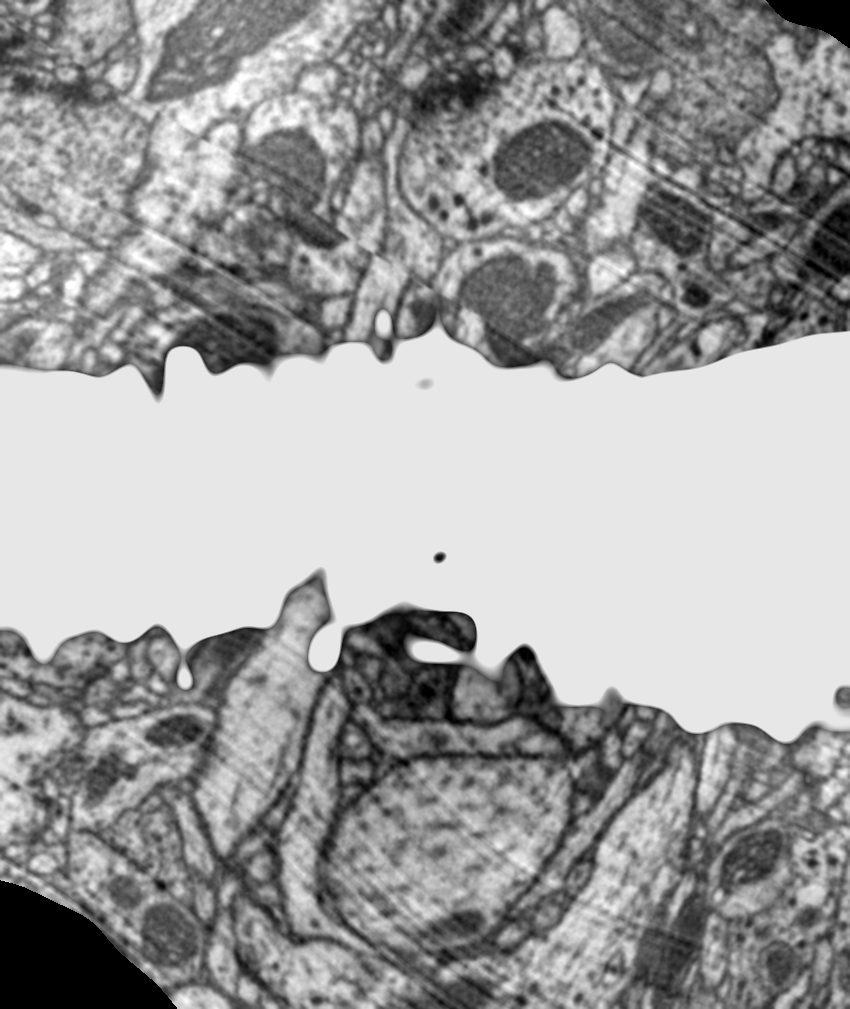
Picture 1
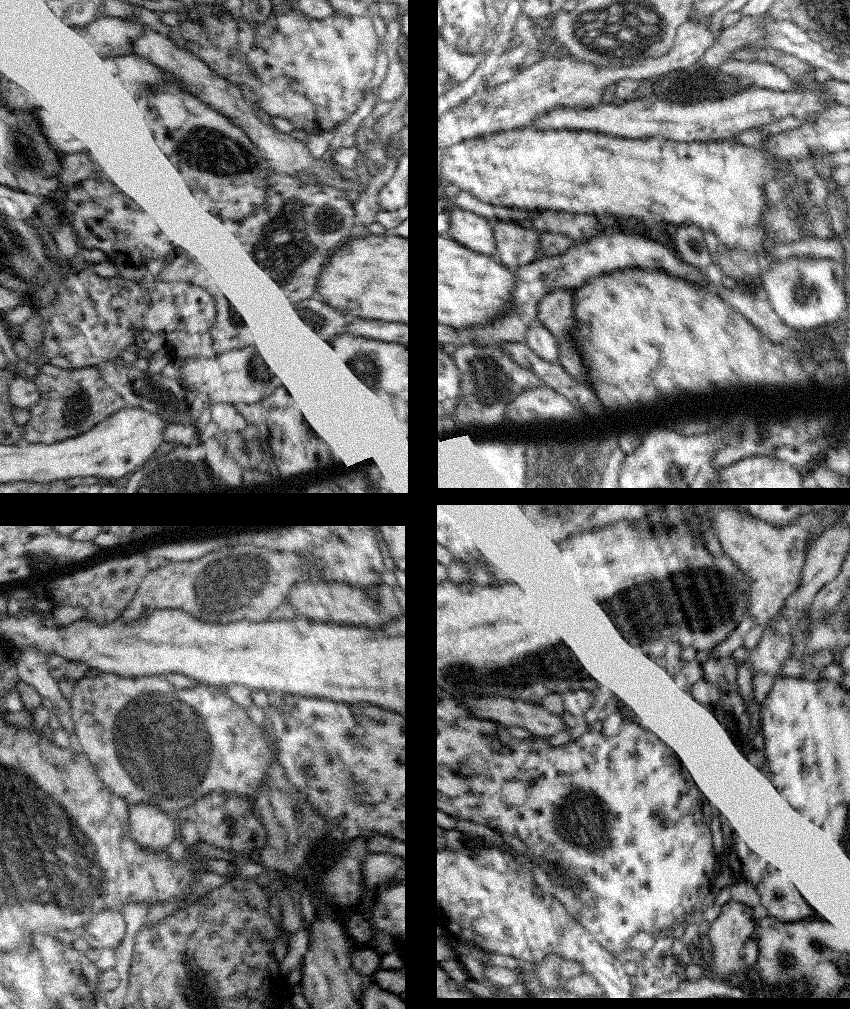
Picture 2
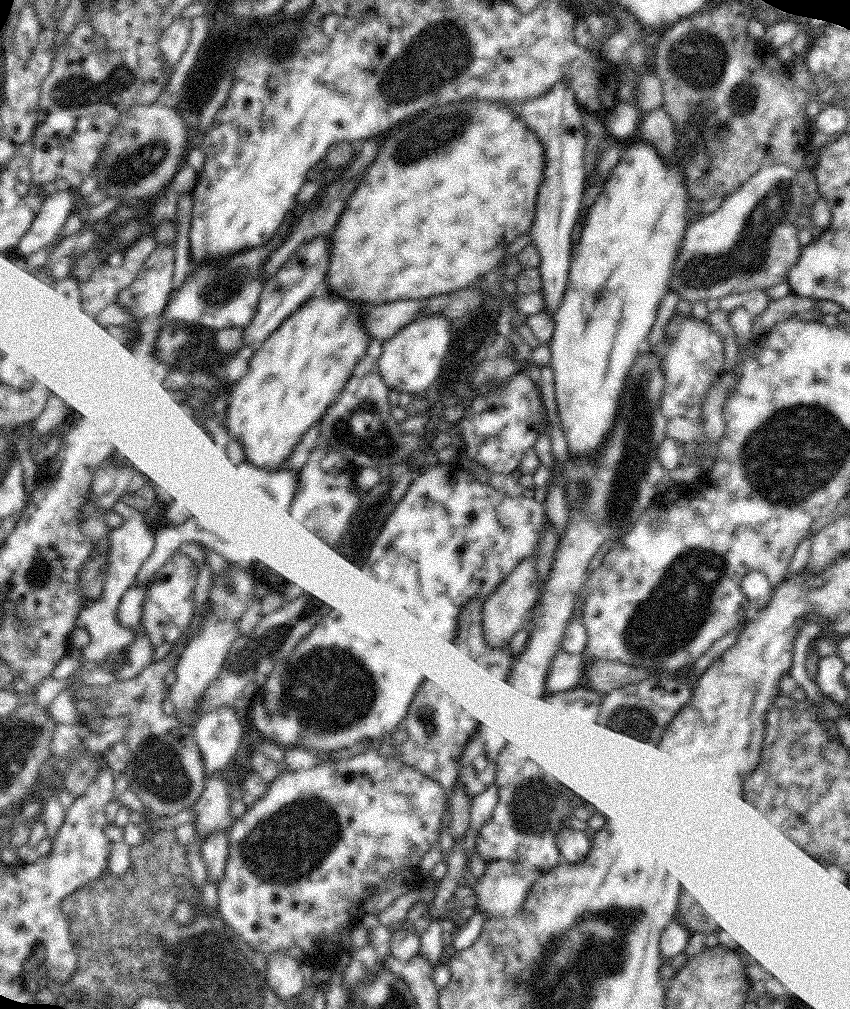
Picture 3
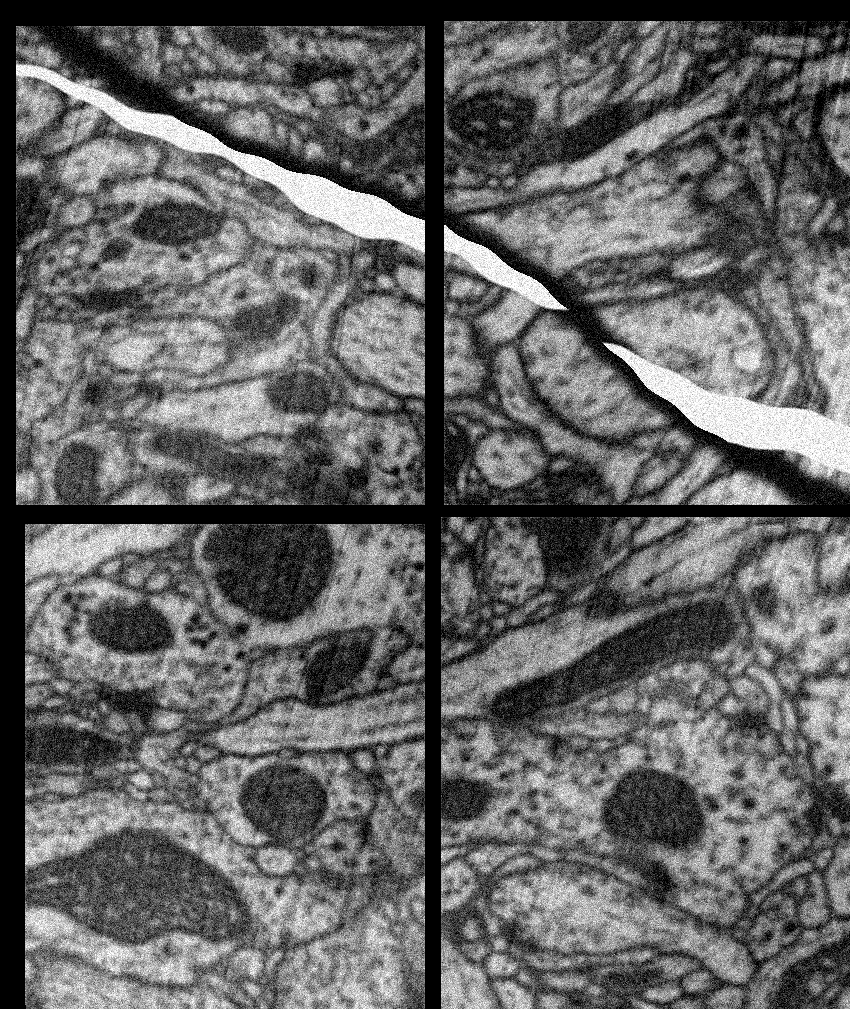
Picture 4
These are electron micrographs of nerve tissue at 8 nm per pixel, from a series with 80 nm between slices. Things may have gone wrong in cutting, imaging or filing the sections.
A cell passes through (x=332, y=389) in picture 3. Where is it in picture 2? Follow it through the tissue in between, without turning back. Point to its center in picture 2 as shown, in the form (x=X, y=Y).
(x=385, y=277)

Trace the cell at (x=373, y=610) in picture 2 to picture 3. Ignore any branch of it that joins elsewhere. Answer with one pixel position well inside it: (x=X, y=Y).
(x=506, y=612)

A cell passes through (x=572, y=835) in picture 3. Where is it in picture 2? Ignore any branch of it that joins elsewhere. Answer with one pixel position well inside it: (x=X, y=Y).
(x=150, y=828)

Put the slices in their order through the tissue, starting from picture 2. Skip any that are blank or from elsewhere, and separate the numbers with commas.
2, 4, 1, 3

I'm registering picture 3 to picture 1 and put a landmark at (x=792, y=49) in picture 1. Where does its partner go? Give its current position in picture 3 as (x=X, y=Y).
(x=47, y=958)

